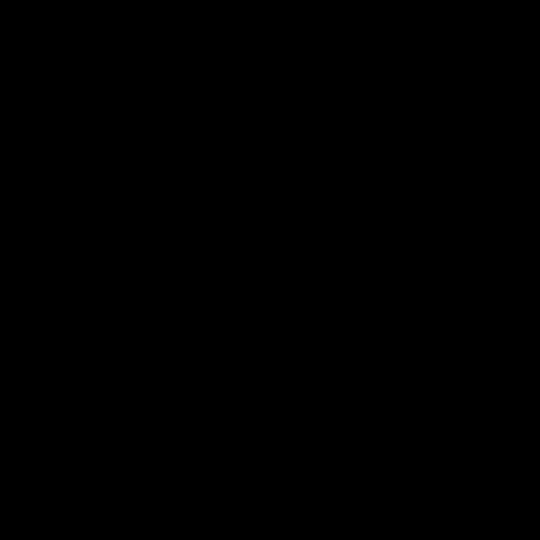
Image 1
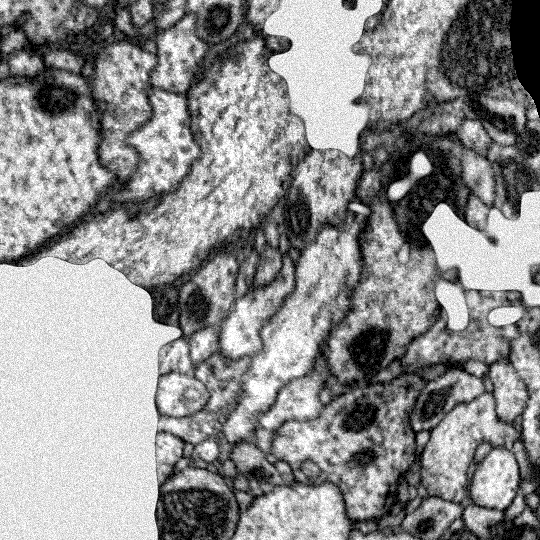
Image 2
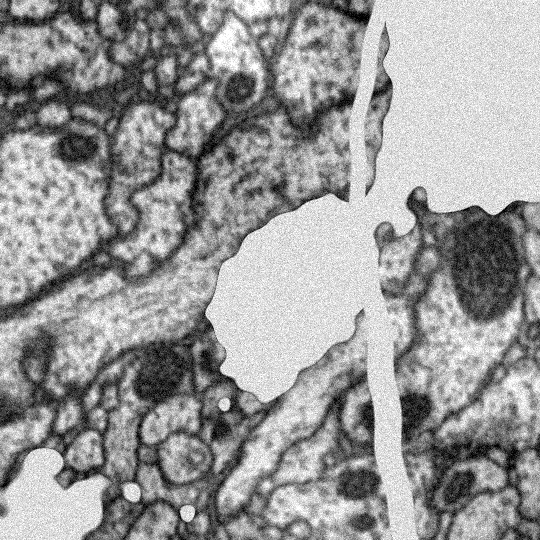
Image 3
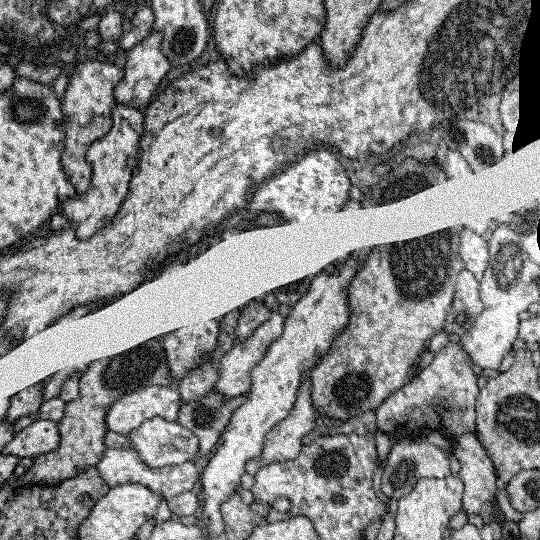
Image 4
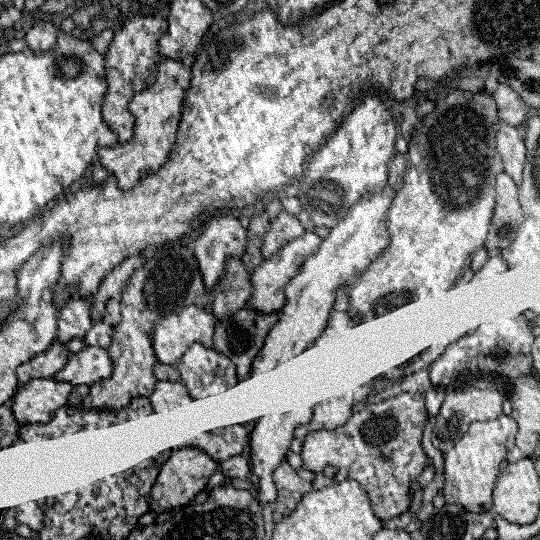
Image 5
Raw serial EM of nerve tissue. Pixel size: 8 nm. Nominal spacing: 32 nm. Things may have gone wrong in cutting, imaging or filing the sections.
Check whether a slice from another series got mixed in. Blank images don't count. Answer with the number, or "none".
none

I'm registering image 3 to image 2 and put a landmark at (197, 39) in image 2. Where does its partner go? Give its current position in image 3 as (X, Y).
(218, 105)

